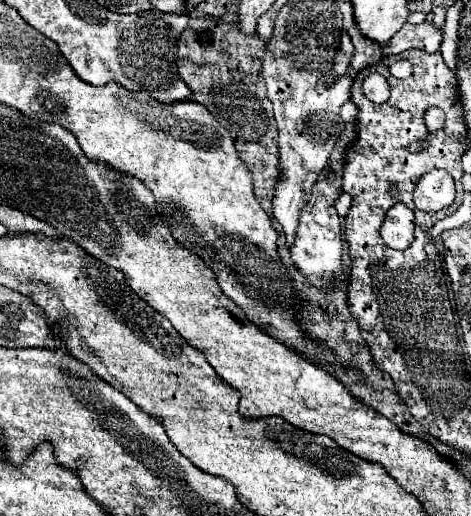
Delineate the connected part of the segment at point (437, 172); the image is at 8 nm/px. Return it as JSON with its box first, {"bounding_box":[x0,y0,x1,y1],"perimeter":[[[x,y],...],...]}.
{"bounding_box":[413,169,454,212],"perimeter":[[[435,169],[425,174],[413,192],[415,206],[427,212],[437,212],[441,208],[447,208],[450,197],[454,197],[454,180],[443,169]]]}

